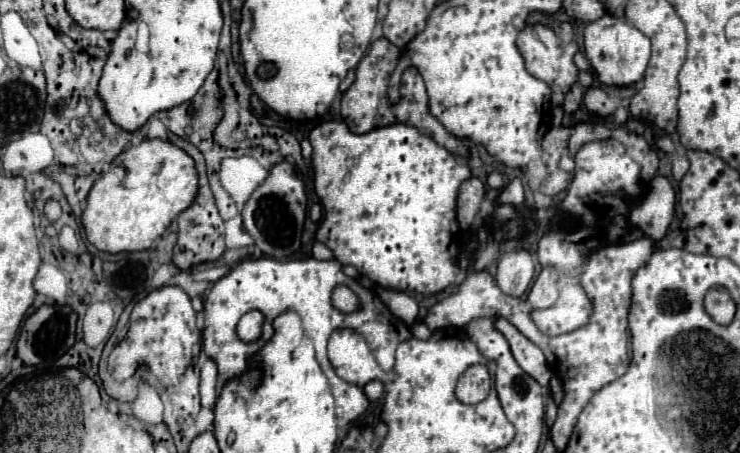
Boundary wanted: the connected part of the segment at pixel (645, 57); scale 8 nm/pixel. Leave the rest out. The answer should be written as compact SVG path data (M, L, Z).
M605 14L603 18L585 26L585 56L593 64L597 78L603 84L629 86L645 76L651 58L651 42L643 32L639 32L635 26L629 26L629 22L623 18Z

